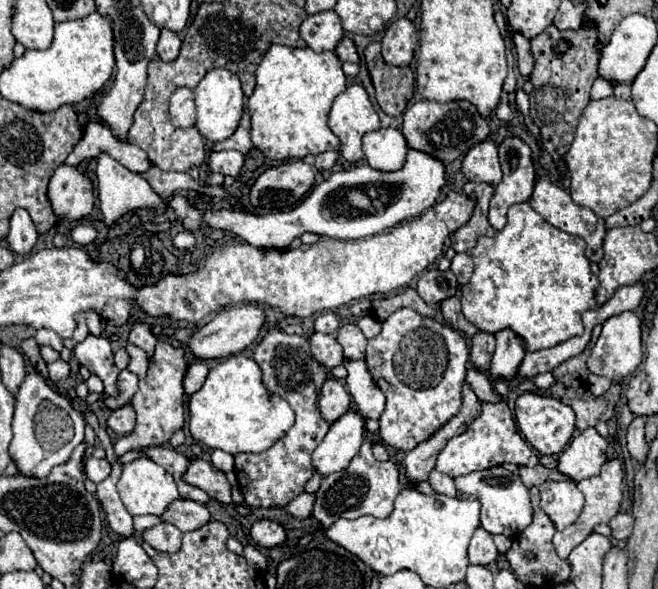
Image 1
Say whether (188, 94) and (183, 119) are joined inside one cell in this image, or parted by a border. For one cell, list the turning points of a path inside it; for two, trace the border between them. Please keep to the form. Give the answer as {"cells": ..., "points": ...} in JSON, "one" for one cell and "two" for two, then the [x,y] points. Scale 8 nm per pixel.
{"cells":"one","points":[[176,102],[178,111]]}

